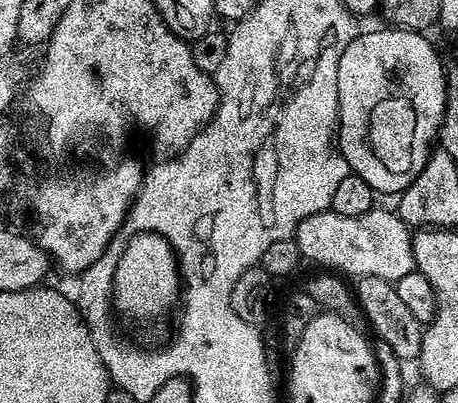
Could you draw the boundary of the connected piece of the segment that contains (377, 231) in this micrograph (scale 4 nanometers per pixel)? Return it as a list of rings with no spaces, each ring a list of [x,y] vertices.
[[[329,208],[320,214],[306,216],[294,235],[301,259],[308,261],[309,258],[320,265],[317,267],[344,276],[378,276],[394,284],[416,265],[412,251],[413,231],[396,212],[380,209],[374,208],[366,212],[366,216],[338,216]]]

